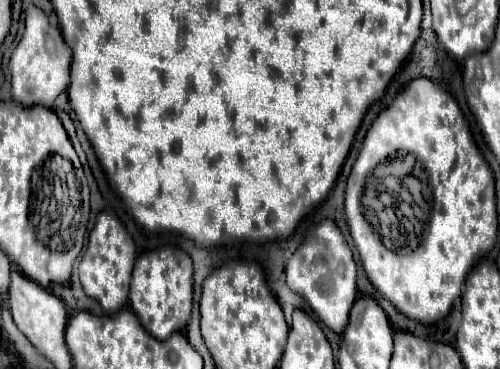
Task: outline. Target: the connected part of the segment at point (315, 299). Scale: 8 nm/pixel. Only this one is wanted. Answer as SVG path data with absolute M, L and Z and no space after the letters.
M329 219L313 227L299 249L293 253L285 267L285 277L287 277L287 287L303 297L313 313L337 335L341 335L347 327L349 321L349 311L357 299L357 285L355 285L355 261L353 253L343 239L341 231L337 225Z

